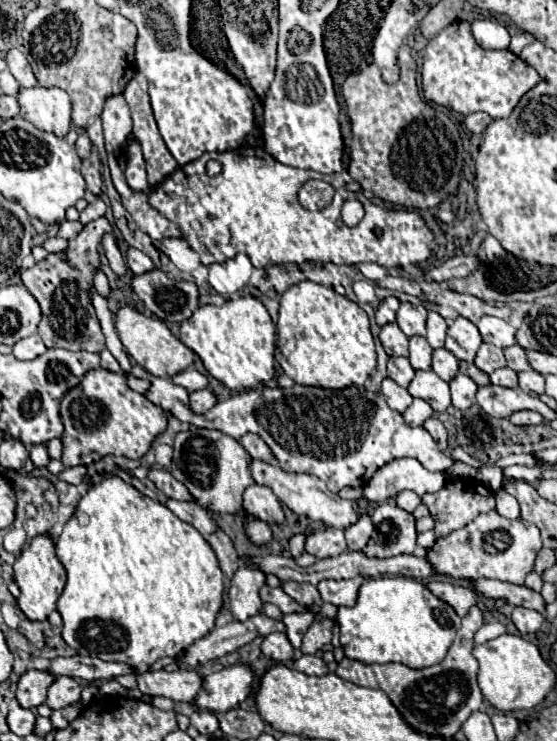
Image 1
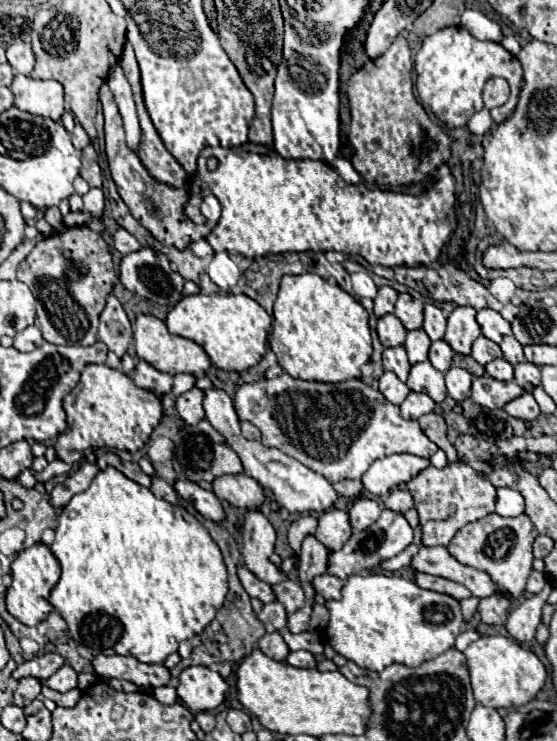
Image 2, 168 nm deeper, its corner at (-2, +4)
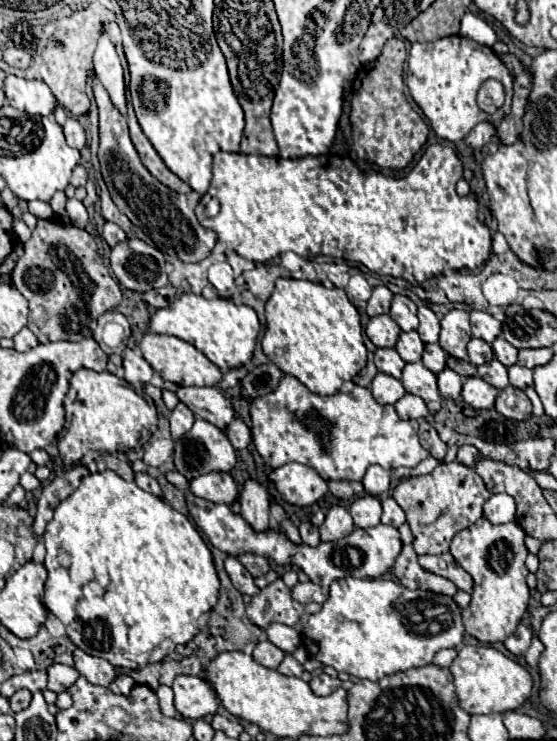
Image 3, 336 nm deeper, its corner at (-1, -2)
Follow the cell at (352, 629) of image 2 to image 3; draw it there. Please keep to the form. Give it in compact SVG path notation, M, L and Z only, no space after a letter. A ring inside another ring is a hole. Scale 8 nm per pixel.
M356 577L334 581L320 613L310 615L302 627L302 647L310 659L370 681L410 667L424 667L440 649L458 647L462 637L460 607L452 597L410 591L386 579Z

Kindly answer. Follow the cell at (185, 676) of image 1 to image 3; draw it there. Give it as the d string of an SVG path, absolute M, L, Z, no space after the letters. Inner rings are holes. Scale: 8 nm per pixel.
M74 649L74 667L76 671L86 677L92 685L102 685L108 687L114 677L118 677L118 671L112 663L108 663L102 657L92 657L88 653L84 653L82 649Z

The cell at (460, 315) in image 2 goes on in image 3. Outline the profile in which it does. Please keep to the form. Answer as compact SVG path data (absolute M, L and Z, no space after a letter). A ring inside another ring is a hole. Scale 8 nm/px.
M450 309L442 321L442 331L440 331L440 347L456 357L456 359L468 359L466 355L466 343L472 337L470 333L470 319L466 311L458 311L458 309Z

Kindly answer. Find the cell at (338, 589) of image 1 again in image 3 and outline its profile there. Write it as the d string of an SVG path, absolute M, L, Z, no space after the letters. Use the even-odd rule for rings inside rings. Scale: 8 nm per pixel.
M308 581L308 583L296 583L290 589L290 595L292 595L292 599L296 599L302 605L308 605L312 601L322 604L324 603L324 599L326 599L326 595L322 593L322 589L312 583L312 581Z

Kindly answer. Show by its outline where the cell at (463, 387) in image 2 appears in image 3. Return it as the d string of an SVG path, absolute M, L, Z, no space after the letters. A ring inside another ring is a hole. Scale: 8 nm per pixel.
M442 369L438 375L438 389L440 389L440 395L446 397L446 399L456 399L460 397L460 387L462 387L462 377L456 375L456 371L452 369Z

